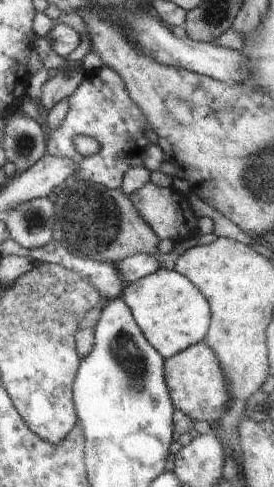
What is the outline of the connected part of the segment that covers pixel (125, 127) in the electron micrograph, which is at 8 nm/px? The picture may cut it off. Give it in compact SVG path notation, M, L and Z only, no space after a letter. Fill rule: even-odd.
M103 65L98 69L87 69L83 74L81 82L76 89L68 96L70 109L63 120L61 127L56 132L47 132L46 154L54 157L63 157L72 160L77 168L76 171L66 180L67 183L75 179L82 178L95 184L103 185L110 189L120 189L123 180L123 174L133 166L143 165L143 156L145 150L151 143L146 137L146 133L152 130L152 126L148 123L147 117L143 111L135 104L128 95L125 83L120 78L116 70ZM77 134L85 134L91 136L99 142L101 150L95 156L85 158L81 156L75 148L71 139Z

